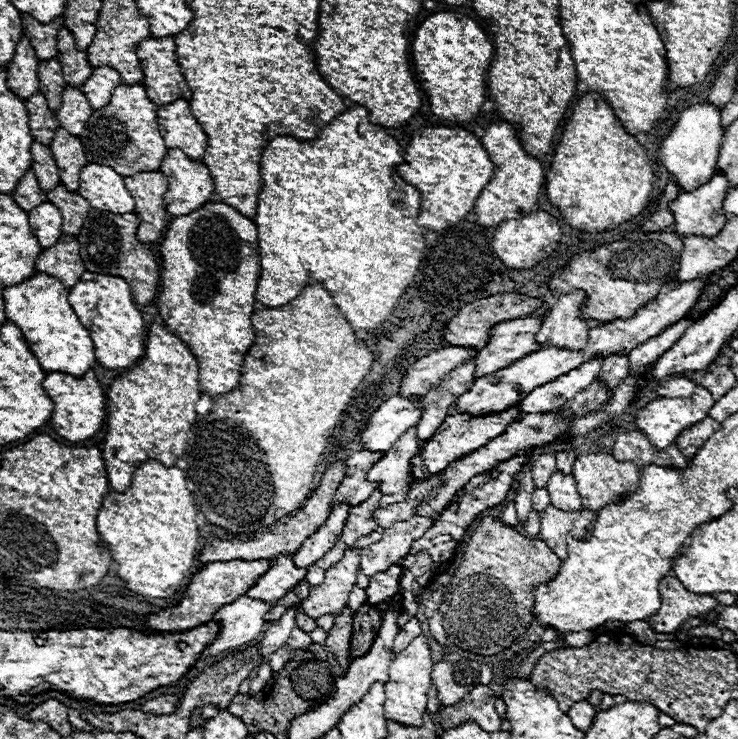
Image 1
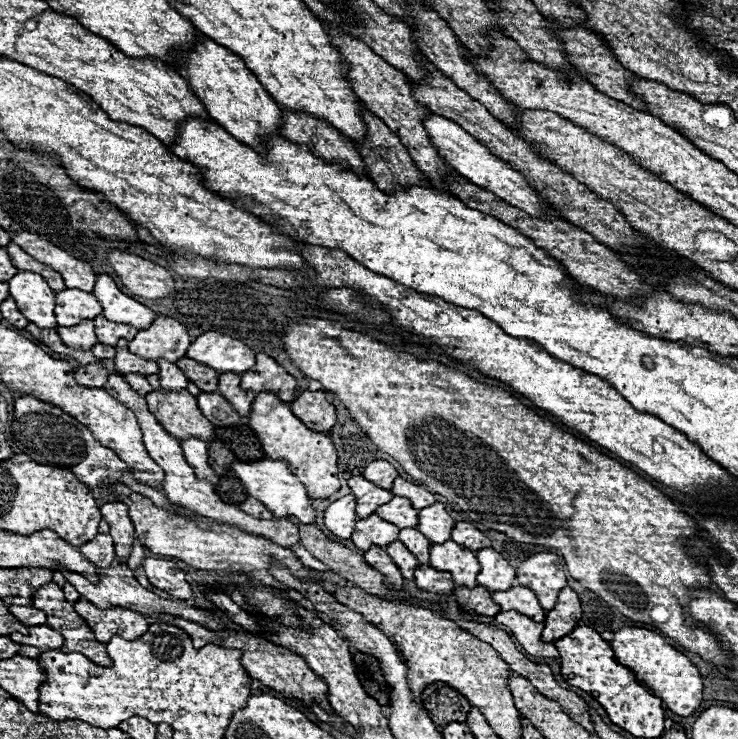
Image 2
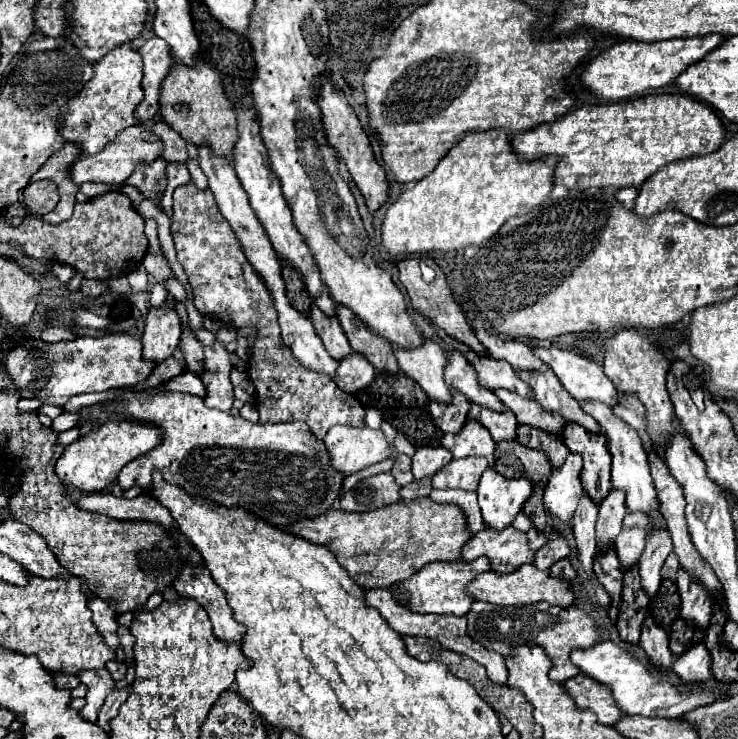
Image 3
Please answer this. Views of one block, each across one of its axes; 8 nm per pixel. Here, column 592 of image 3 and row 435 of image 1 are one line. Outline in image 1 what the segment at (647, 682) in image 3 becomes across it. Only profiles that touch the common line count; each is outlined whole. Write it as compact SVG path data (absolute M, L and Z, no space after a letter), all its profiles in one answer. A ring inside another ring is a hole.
M698 386L696 392L690 398L658 398L658 400L650 402L648 406L644 406L638 412L636 424L648 436L648 440L654 444L656 450L666 450L672 444L676 444L676 438L680 436L682 430L686 430L686 428L698 424L700 420L704 420L712 406L714 406L712 394L706 388Z

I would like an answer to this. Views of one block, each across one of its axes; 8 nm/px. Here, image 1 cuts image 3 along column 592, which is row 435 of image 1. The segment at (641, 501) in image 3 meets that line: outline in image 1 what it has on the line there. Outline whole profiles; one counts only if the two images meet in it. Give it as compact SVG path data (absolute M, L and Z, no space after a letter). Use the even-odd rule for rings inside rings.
M412 426L402 434L398 444L394 444L394 448L390 448L390 452L386 452L382 460L378 460L378 464L374 464L374 468L368 472L368 480L378 480L380 484L378 490L382 492L382 508L406 500L414 484L410 460L420 450L422 442L418 440L416 426Z

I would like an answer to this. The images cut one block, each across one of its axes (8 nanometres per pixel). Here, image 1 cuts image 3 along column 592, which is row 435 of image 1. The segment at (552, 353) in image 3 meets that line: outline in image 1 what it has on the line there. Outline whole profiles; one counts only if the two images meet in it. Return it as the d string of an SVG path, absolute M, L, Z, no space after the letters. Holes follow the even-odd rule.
M388 398L370 418L362 432L362 444L372 452L386 452L422 416L420 398Z

